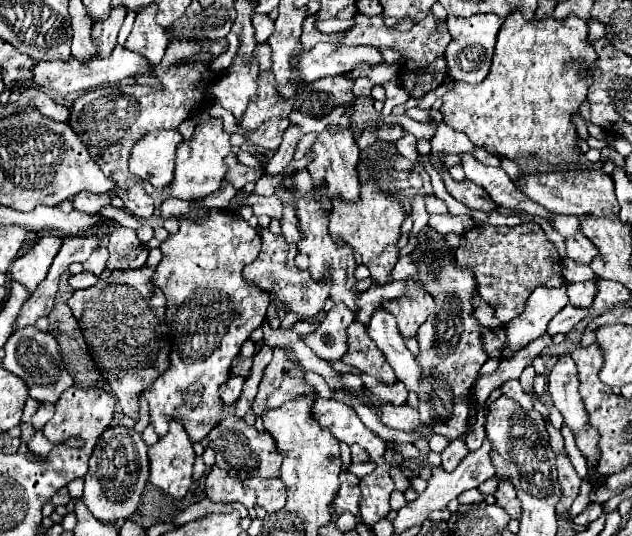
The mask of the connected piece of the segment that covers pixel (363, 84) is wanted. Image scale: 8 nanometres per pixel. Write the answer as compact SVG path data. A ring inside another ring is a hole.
M359 77L359 79L353 81L353 89L351 89L351 93L357 95L357 97L361 97L361 95L371 95L371 87L373 87L373 85L375 85L375 83L371 83L369 79Z

